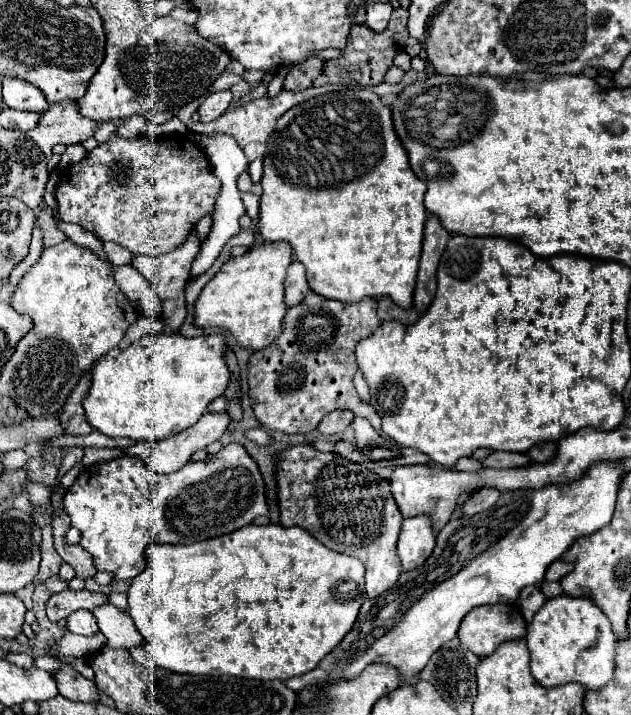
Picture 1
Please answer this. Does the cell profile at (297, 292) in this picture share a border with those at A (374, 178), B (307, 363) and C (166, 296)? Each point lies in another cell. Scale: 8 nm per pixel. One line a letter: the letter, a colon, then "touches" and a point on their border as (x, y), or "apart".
A: touches (305, 271)
B: touches (300, 299)
C: apart

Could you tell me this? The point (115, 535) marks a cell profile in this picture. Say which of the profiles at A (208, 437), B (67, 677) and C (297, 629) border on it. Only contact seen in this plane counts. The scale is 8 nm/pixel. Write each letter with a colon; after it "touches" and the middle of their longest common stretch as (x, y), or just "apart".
A: touches (151, 468)
B: apart
C: touches (184, 544)

